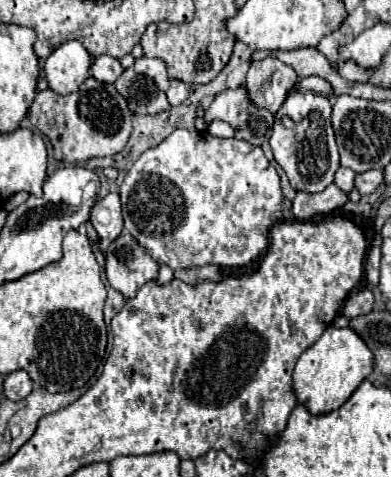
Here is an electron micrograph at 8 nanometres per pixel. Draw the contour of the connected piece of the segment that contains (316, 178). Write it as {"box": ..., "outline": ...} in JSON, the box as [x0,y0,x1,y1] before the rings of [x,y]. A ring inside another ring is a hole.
{"box":[271,92,339,192],"outline":[[[293,92],[287,96],[285,104],[281,106],[281,110],[275,114],[275,124],[273,124],[273,134],[271,134],[271,150],[273,156],[277,160],[277,164],[285,170],[285,174],[289,176],[291,186],[295,186],[295,190],[303,190],[303,192],[323,192],[329,184],[333,184],[333,176],[339,168],[339,152],[337,152],[337,144],[335,144],[335,136],[333,136],[333,128],[331,128],[331,102],[315,92]],[[303,120],[309,120],[309,128],[305,128],[305,132],[309,132],[303,142],[299,142],[297,134],[295,134],[295,126]],[[309,158],[309,172],[299,172],[301,160]]]}

